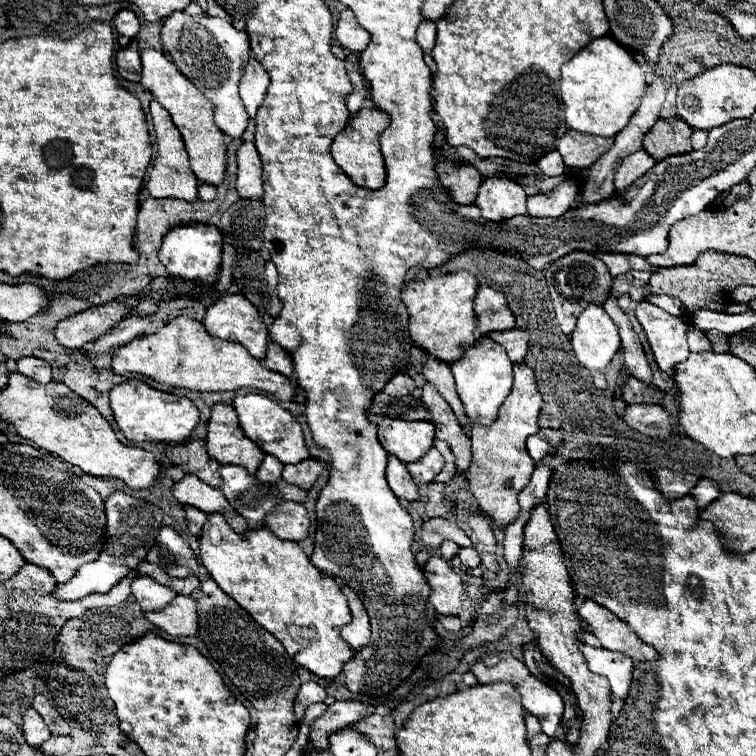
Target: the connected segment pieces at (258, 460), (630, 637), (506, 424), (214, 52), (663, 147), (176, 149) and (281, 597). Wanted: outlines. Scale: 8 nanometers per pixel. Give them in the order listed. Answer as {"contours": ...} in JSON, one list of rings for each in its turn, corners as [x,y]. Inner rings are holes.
{"contours":[[[[214,404],[212,416],[208,420],[206,436],[208,454],[220,464],[240,464],[250,474],[256,474],[264,460],[264,452],[250,442],[238,424],[238,414],[230,404]]],[[[586,600],[578,608],[578,614],[606,650],[622,652],[636,662],[658,658],[658,652],[654,652],[654,648],[650,644],[646,644],[638,636],[634,636],[634,632],[620,618],[616,618],[610,610],[602,608],[594,600]]],[[[514,364],[514,388],[500,406],[498,418],[490,426],[474,424],[470,428],[472,464],[466,478],[484,516],[488,516],[500,528],[506,528],[514,522],[514,516],[518,516],[518,492],[530,482],[530,476],[536,468],[526,450],[526,438],[540,430],[540,408],[542,396],[536,388],[534,372],[526,364]]],[[[174,12],[164,20],[160,34],[162,46],[166,54],[170,54],[178,72],[186,76],[214,104],[216,126],[224,134],[240,138],[248,124],[246,108],[238,96],[242,68],[246,66],[246,60],[250,60],[250,38],[246,36],[246,32],[216,16],[188,16],[184,12]]],[[[660,118],[654,128],[644,136],[644,150],[656,160],[664,160],[670,154],[690,152],[692,128],[682,118]]],[[[152,100],[152,104],[150,104],[150,116],[154,122],[154,132],[156,132],[156,156],[154,156],[148,176],[146,176],[146,188],[148,188],[150,196],[152,198],[180,198],[186,202],[198,200],[198,194],[196,194],[198,180],[196,180],[194,172],[190,170],[188,152],[186,152],[182,134],[170,120],[170,114],[156,100]]],[[[214,512],[208,516],[206,528],[210,528],[214,536],[208,536],[208,540],[200,540],[200,560],[208,574],[214,578],[214,582],[226,594],[230,594],[262,628],[274,634],[296,664],[308,668],[312,674],[320,678],[340,676],[344,664],[354,658],[354,650],[340,638],[340,628],[350,622],[350,610],[346,596],[342,594],[336,580],[318,570],[304,554],[304,550],[298,546],[298,542],[278,540],[278,536],[274,536],[274,532],[270,532],[266,526],[250,528],[244,540],[242,534],[236,534],[224,522],[224,518]]]]}

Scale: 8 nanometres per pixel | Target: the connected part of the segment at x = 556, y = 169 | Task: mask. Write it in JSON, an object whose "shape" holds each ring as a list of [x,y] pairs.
{"shape":[[[558,150],[548,152],[548,154],[542,156],[536,164],[538,164],[538,168],[540,168],[546,176],[560,176],[560,174],[566,170],[566,164],[564,164],[564,160],[562,160],[562,156],[560,156]]]}

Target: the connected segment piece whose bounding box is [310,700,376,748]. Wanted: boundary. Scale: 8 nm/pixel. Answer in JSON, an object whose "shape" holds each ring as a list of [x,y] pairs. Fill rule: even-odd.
{"shape":[[[334,702],[328,706],[328,710],[312,724],[310,740],[316,748],[328,748],[328,736],[348,724],[354,724],[370,714],[374,714],[374,704],[364,704],[364,702]]]}

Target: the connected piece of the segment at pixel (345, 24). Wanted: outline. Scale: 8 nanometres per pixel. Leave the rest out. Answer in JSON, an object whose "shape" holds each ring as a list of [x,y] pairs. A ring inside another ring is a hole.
{"shape":[[[346,8],[340,14],[340,20],[336,24],[336,38],[340,42],[340,46],[344,46],[346,50],[360,54],[366,44],[370,42],[370,34],[358,24],[356,16]]]}

